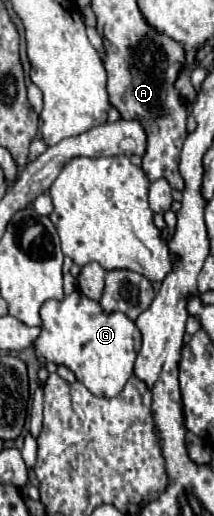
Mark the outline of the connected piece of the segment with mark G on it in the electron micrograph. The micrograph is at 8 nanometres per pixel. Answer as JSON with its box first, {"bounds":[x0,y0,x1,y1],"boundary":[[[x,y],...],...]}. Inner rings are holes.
{"bounds":[33,290,141,398],"boundary":[[[79,290],[67,294],[63,300],[47,300],[41,306],[41,320],[41,334],[33,344],[35,356],[41,366],[47,366],[51,362],[57,366],[67,366],[77,376],[77,382],[81,382],[89,392],[101,398],[113,398],[123,390],[127,380],[133,376],[133,364],[137,352],[141,350],[141,332],[135,322],[131,322],[123,312],[107,314],[97,300],[89,300]]]}

